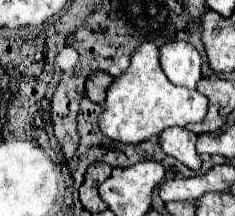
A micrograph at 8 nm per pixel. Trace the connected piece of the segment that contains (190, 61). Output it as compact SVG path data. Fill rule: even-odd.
M169 41L163 47L159 47L159 65L163 73L169 77L169 81L175 85L195 89L195 83L201 79L201 55L187 41Z

